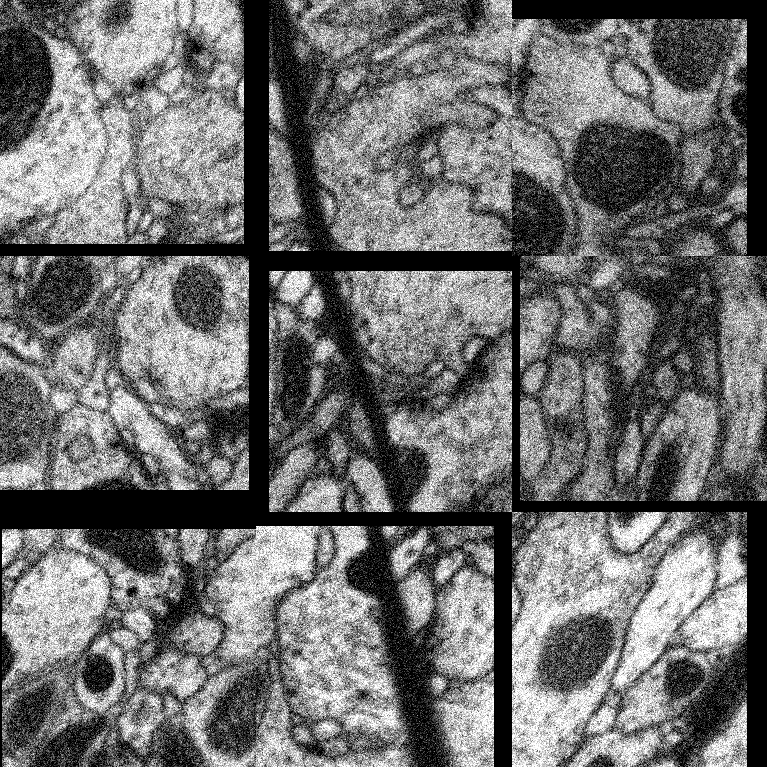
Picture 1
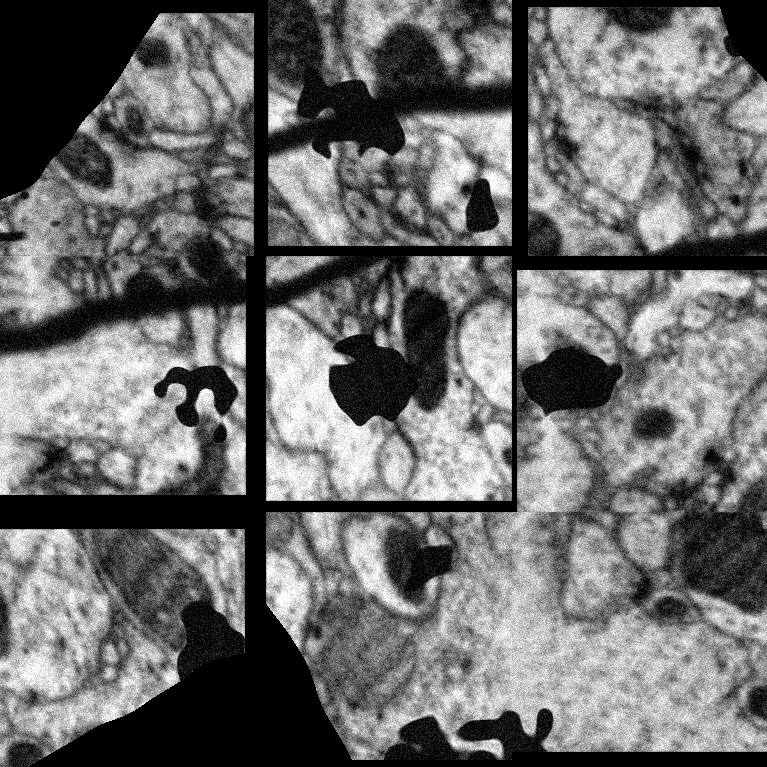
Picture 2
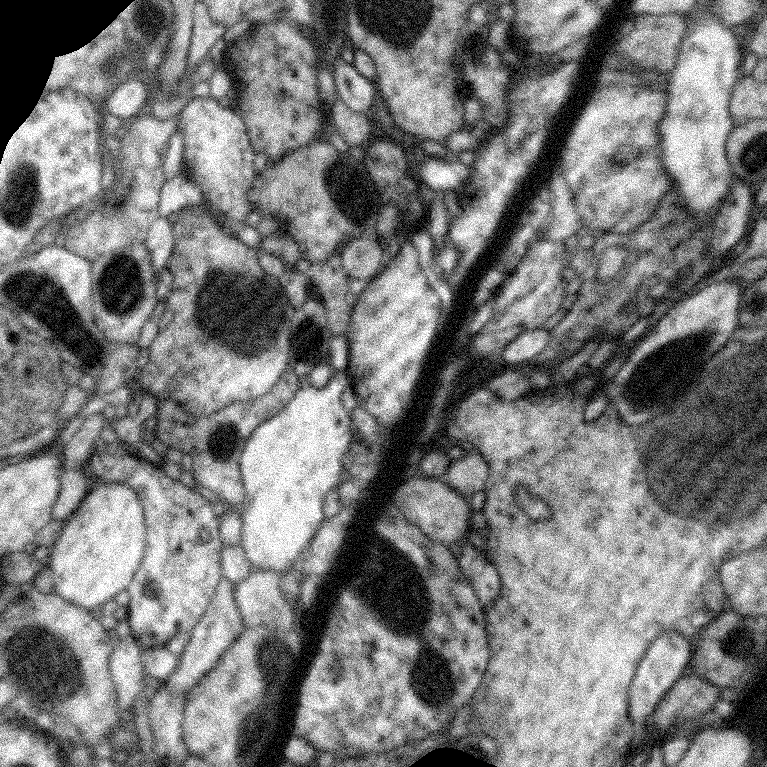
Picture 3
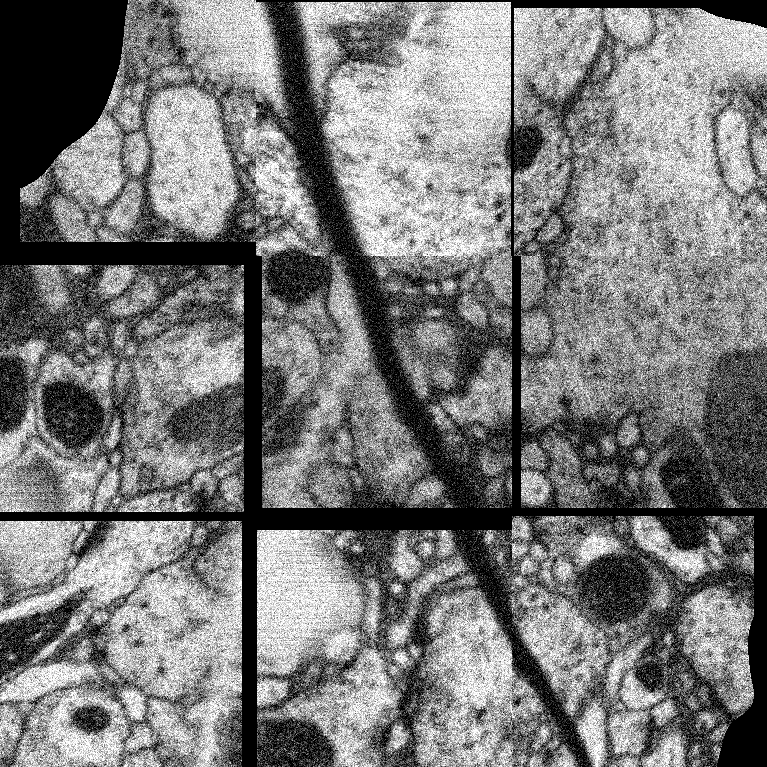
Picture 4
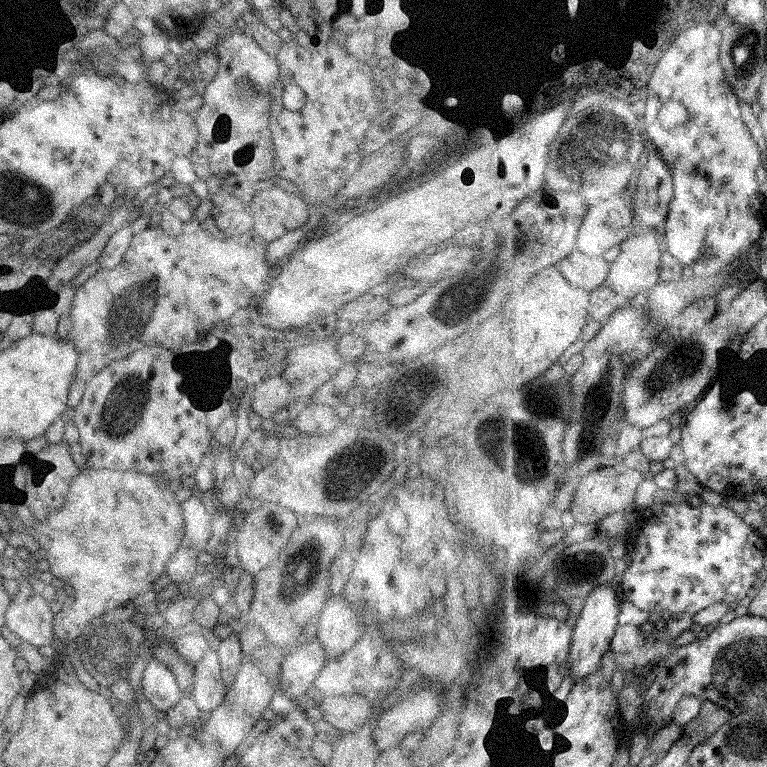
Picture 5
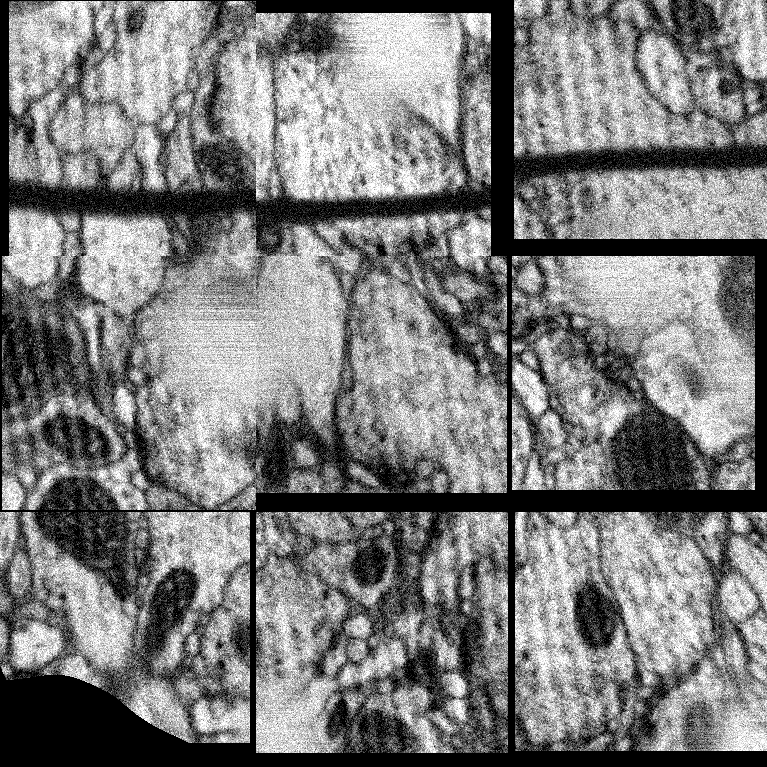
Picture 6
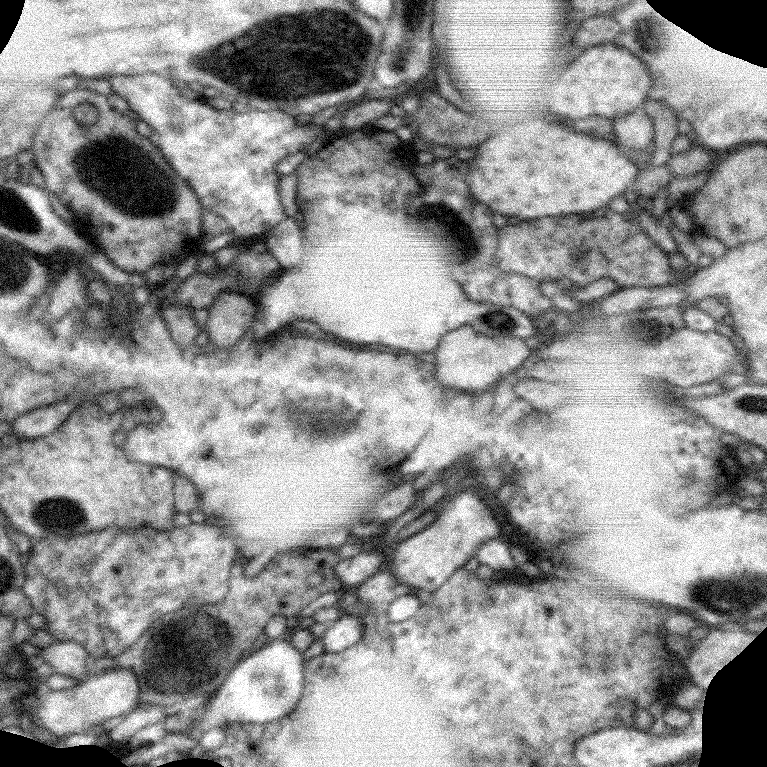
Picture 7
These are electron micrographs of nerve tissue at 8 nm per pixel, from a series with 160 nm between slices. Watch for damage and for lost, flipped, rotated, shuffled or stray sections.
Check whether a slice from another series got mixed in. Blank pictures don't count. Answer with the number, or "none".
5

